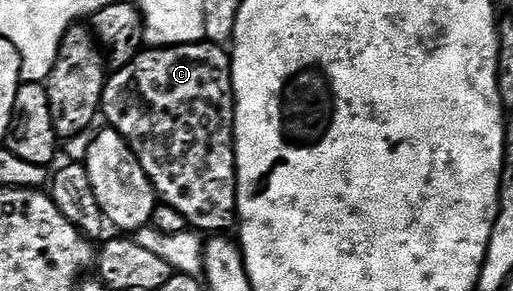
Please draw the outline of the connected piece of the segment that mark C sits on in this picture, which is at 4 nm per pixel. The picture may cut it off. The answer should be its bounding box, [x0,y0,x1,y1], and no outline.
[100,42,236,233]

